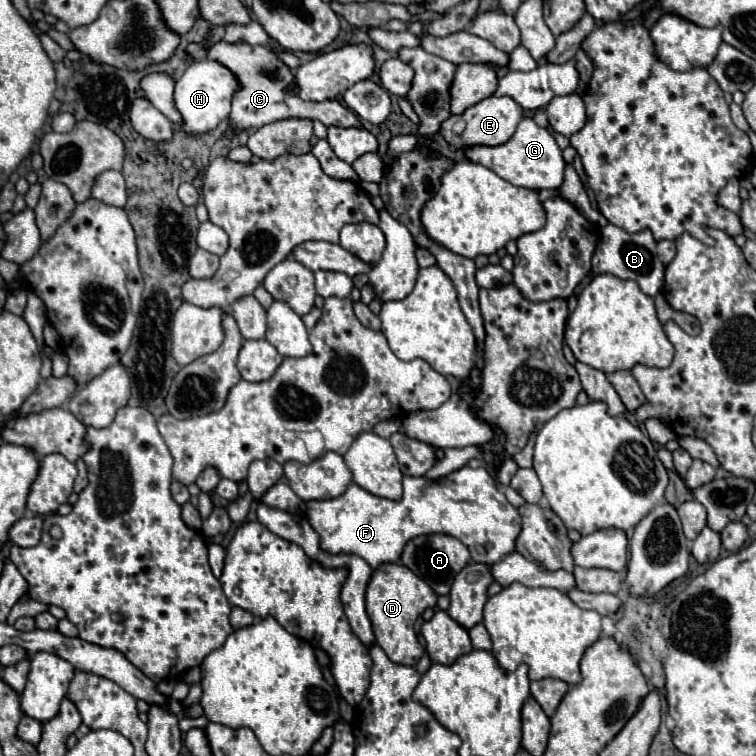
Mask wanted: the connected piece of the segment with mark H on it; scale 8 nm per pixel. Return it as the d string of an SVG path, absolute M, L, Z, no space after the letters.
M199 60L191 64L175 84L175 106L185 118L185 126L181 126L181 130L187 134L205 134L213 130L231 114L233 92L237 92L237 88L241 88L237 76L217 60Z

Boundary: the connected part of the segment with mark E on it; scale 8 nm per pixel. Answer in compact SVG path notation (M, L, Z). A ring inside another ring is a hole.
M489 96L489 98L481 100L481 102L477 102L475 106L467 108L459 118L465 122L465 132L461 136L453 134L453 126L457 122L457 116L451 116L449 120L445 120L441 124L441 130L439 130L439 134L445 138L445 142L449 144L449 148L453 152L465 150L465 148L471 148L471 146L501 146L501 144L505 144L515 134L515 128L521 122L523 112L507 96L503 96L503 98Z

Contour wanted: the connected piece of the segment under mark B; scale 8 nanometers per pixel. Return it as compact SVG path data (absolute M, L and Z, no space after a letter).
M607 224L601 230L601 242L593 254L593 272L609 272L621 280L633 280L639 284L641 292L647 296L657 296L659 292L659 282L661 282L661 290L663 290L663 272L665 266L663 262L659 262L657 250L655 250L655 240L651 230L641 230L635 234L625 232L623 228L615 226L615 224Z

